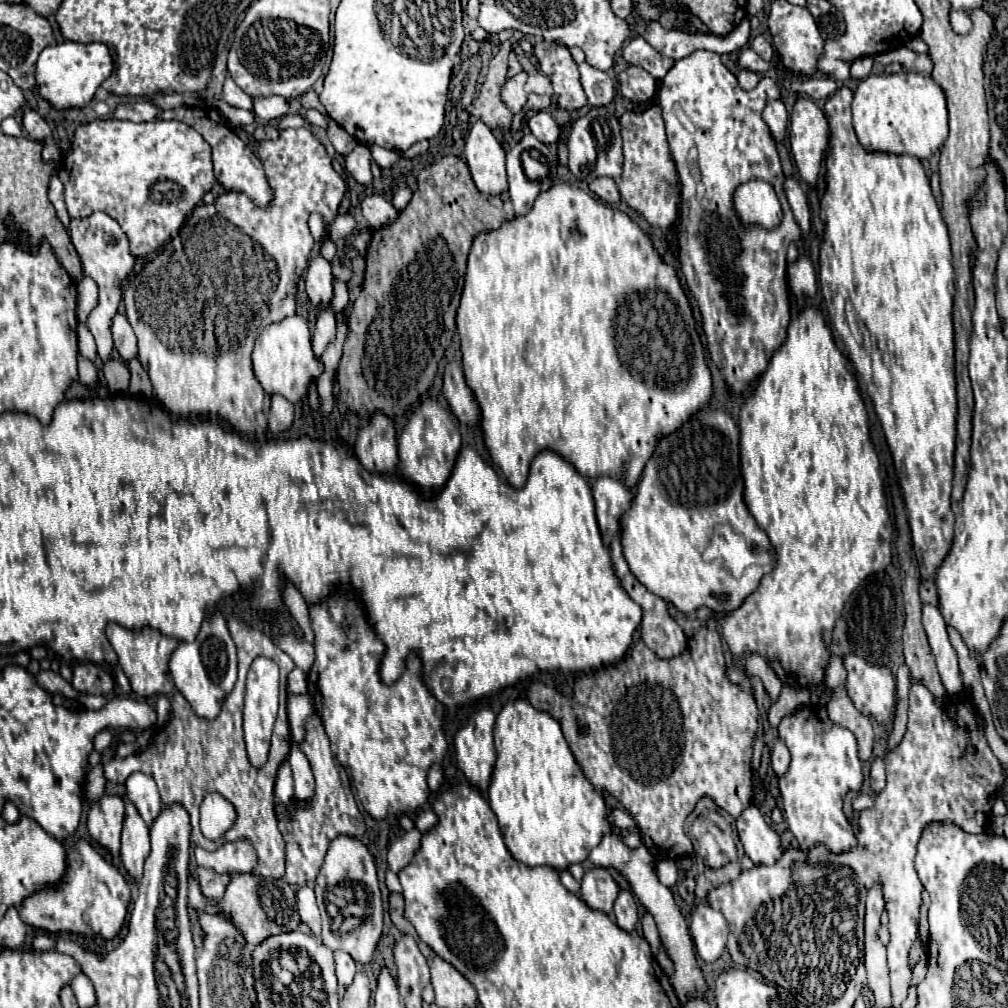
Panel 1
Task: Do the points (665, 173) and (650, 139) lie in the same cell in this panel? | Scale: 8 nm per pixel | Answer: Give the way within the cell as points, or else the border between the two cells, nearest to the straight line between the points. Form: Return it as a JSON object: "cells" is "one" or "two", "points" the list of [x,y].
{"cells":"one","points":[[662,152]]}

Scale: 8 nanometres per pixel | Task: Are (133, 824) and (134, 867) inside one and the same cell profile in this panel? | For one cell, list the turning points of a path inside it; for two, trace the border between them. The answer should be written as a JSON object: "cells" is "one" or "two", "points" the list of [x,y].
{"cells":"one","points":[[130,844],[131,866]]}

